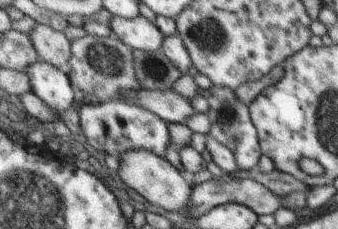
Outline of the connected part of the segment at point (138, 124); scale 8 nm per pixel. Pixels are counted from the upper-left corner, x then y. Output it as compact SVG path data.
M81 100L79 113L81 128L91 148L114 158L128 150L145 149L165 158L167 147L172 143L168 124L143 107L123 100L94 103Z

